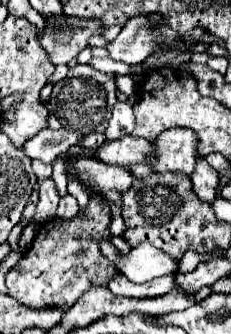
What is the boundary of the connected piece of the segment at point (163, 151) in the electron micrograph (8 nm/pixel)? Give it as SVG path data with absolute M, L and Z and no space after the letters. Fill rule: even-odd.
M167 129L155 141L157 159L151 167L159 173L177 171L187 177L193 175L197 155L197 135L189 129Z

